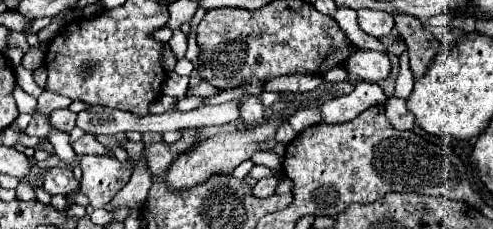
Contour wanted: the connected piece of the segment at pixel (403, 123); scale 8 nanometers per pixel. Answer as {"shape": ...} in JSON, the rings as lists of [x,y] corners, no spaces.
{"shape":[[[397,97],[387,99],[387,103],[385,103],[385,113],[387,113],[389,123],[391,123],[395,129],[409,131],[409,129],[415,127],[413,115],[411,115],[411,113],[407,111],[407,107],[405,107],[405,99],[397,99]]]}

